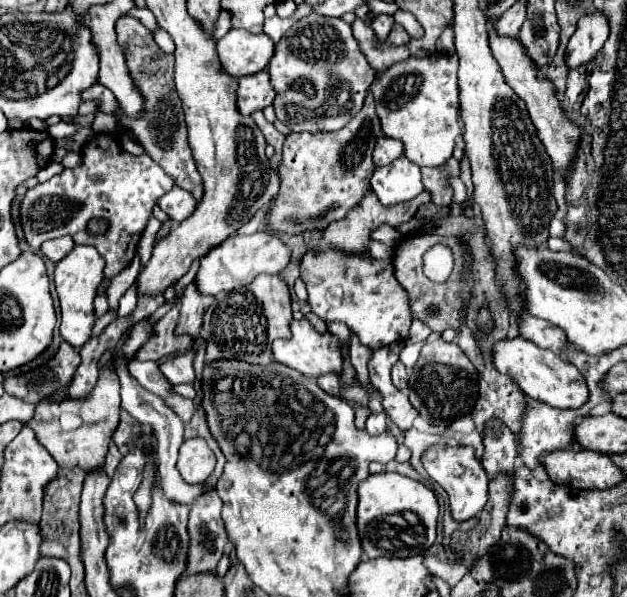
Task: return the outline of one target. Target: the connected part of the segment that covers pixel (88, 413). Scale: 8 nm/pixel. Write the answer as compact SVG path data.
M148 317L142 319L140 323L136 323L132 327L126 343L120 347L120 351L112 351L112 359L108 361L108 365L100 367L100 379L86 397L66 399L60 403L38 403L36 405L36 415L26 425L30 429L34 429L38 441L54 457L54 461L58 463L60 469L72 471L72 469L80 467L84 473L92 473L92 471L98 471L104 467L110 439L120 421L120 381L118 381L118 373L116 373L118 357L122 357L126 365L130 361L134 361L138 349L146 341L150 341L152 333L154 333L154 323Z

